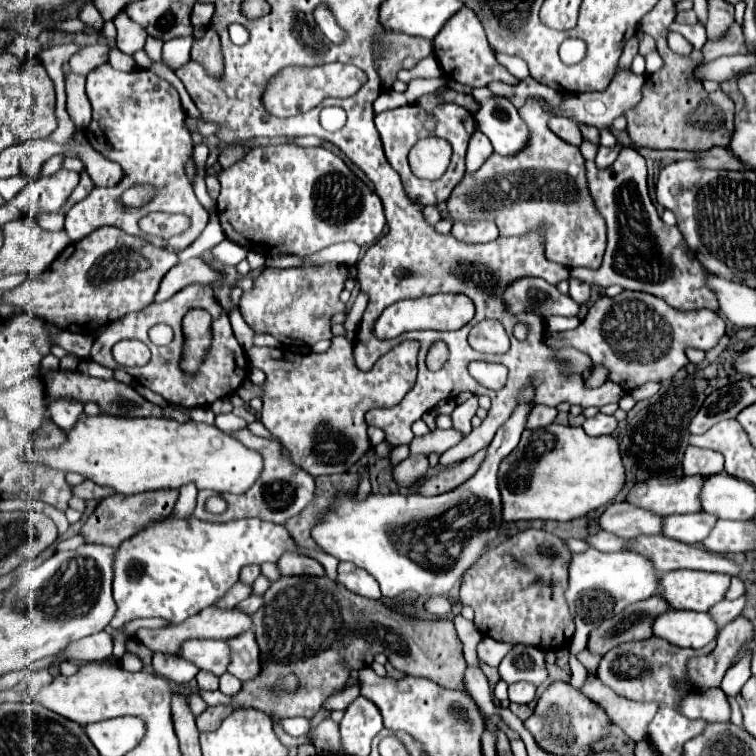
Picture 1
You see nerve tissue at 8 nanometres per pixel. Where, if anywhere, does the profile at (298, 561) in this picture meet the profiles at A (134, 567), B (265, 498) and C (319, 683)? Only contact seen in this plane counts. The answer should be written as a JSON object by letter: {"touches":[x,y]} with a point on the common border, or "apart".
{"A":{"touches":[306,556]},"B":"apart","C":{"touches":[303,575]}}

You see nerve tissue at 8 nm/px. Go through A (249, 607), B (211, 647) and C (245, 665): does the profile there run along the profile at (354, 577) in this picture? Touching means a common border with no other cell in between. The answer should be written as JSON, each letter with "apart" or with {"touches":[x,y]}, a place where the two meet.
{"A":"apart","B":"apart","C":"apart"}

